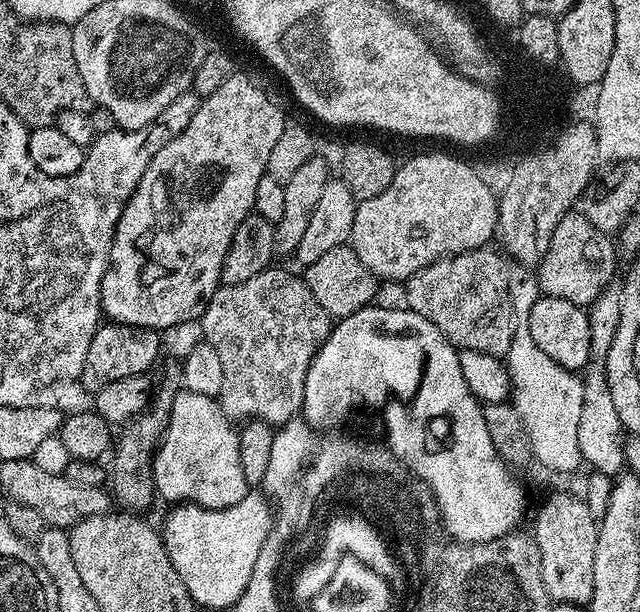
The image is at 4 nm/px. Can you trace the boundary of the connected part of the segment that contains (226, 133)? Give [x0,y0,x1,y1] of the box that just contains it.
[99,74,285,328]

